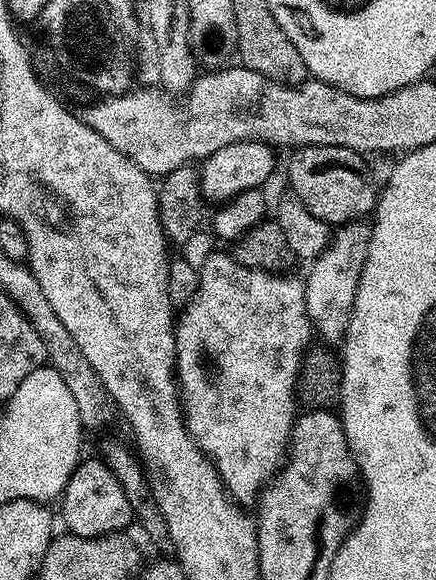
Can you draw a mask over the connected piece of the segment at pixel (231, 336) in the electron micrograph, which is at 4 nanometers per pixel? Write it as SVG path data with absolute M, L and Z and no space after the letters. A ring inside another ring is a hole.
M214 251L210 254L206 259L204 268L200 270L200 274L201 282L196 295L188 305L180 310L175 321L177 335L177 368L175 372L183 402L185 423L188 425L189 434L193 436L197 446L205 452L206 457L212 461L217 472L221 474L221 481L228 488L233 500L242 507L249 507L252 501L254 504L260 498L261 490L277 476L281 466L285 463L285 458L289 452L289 443L293 440L293 422L299 413L299 405L295 400L297 376L301 374L301 366L305 354L314 340L315 330L307 315L305 286L300 276L289 277L293 275L268 273L262 269L243 267L238 261L233 260L228 252L220 253L220 251Z

